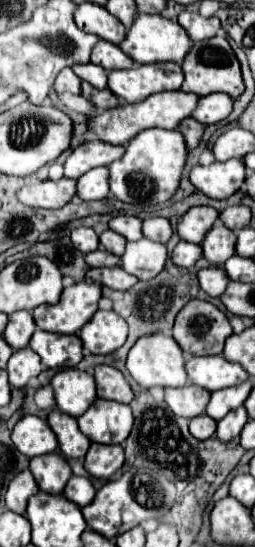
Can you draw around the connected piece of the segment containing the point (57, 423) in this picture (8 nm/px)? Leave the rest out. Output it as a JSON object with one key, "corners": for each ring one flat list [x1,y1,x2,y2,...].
{"corners":[[52,410,50,416,48,416,48,424,50,424,50,428,54,430,54,434,58,438,60,452,66,458,82,460,88,446,90,446,90,440,80,432,76,418,72,418,72,416,68,416,60,410]]}

